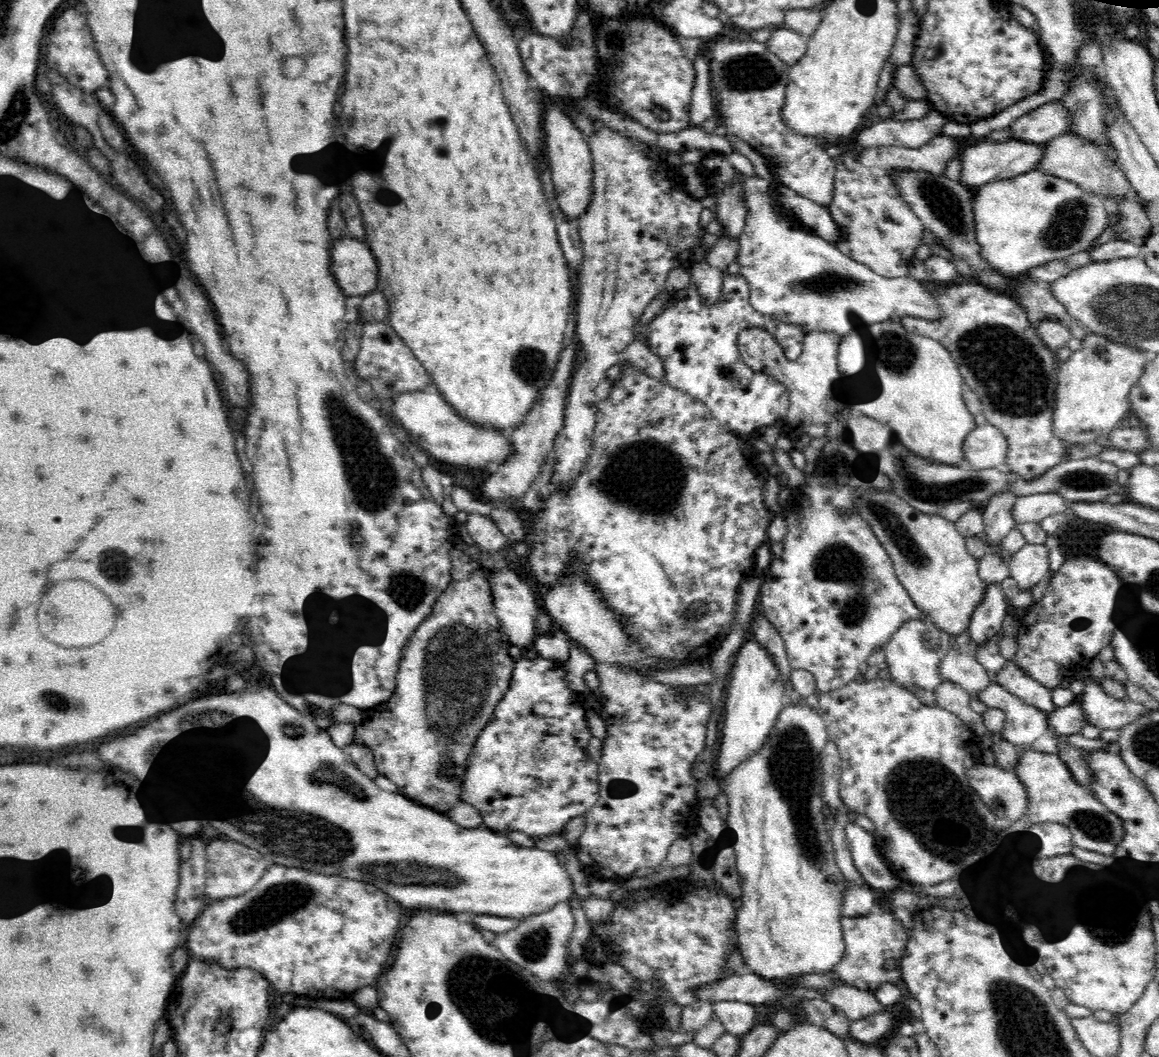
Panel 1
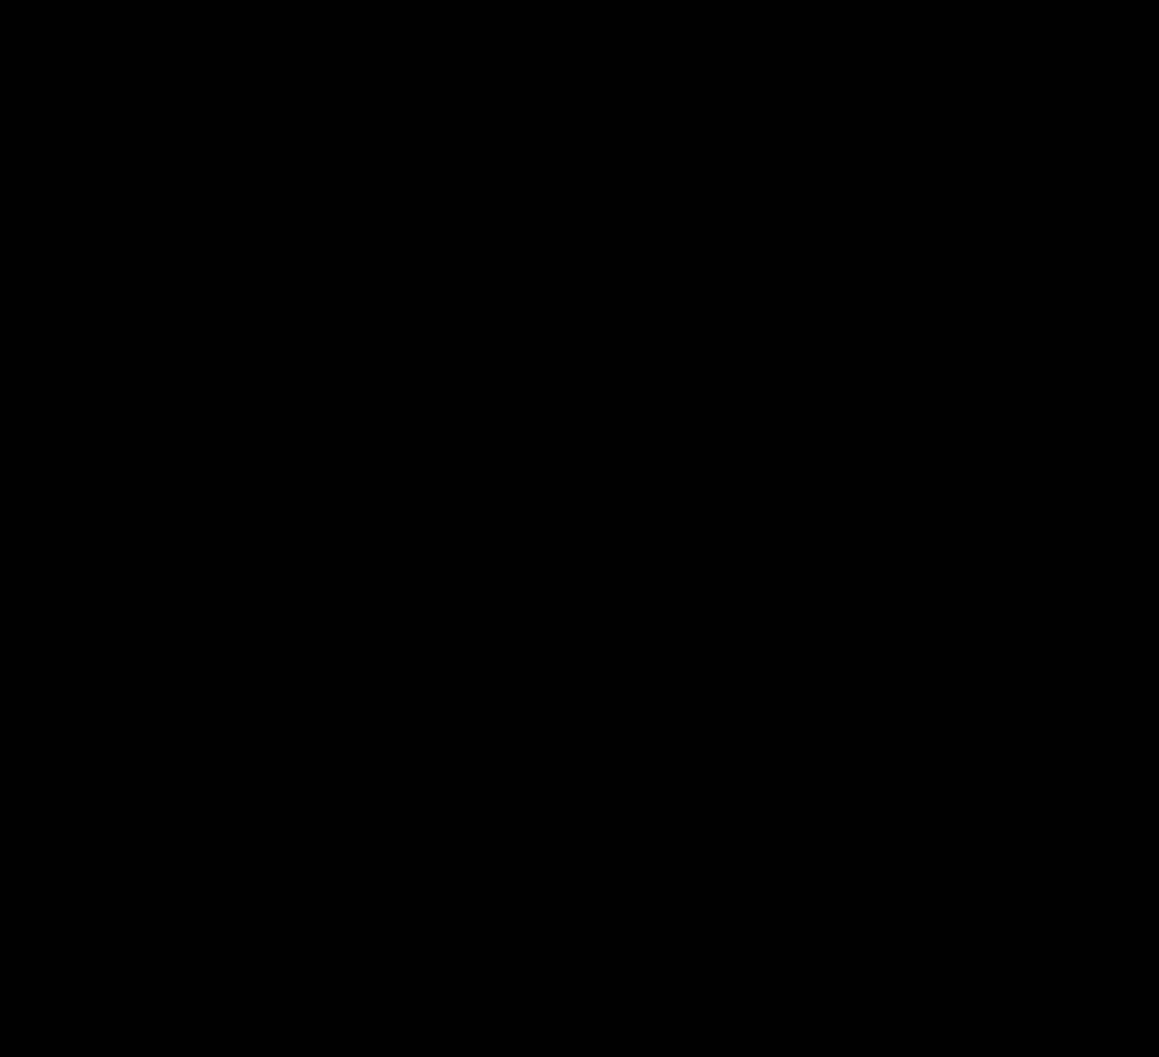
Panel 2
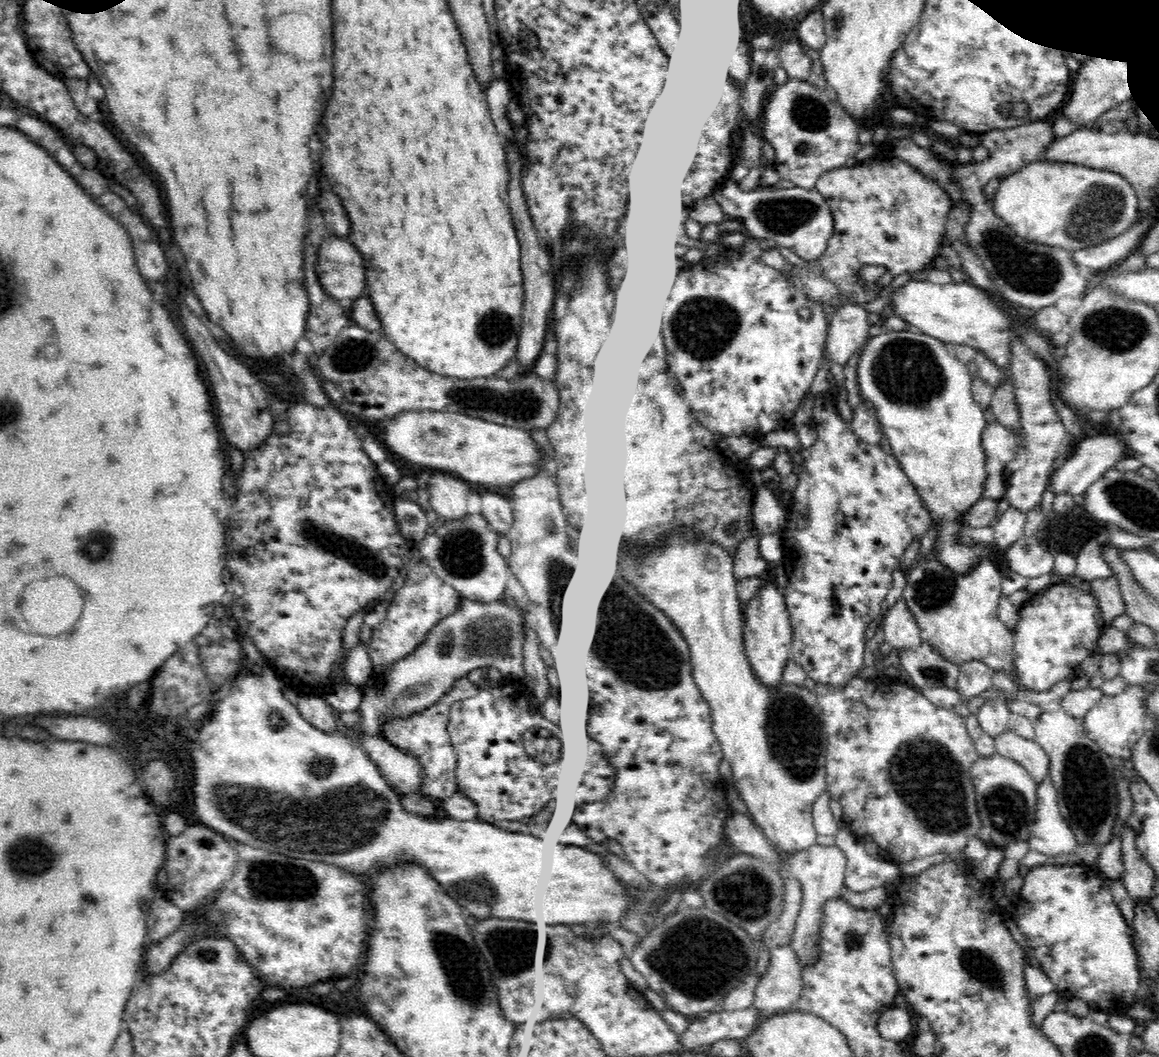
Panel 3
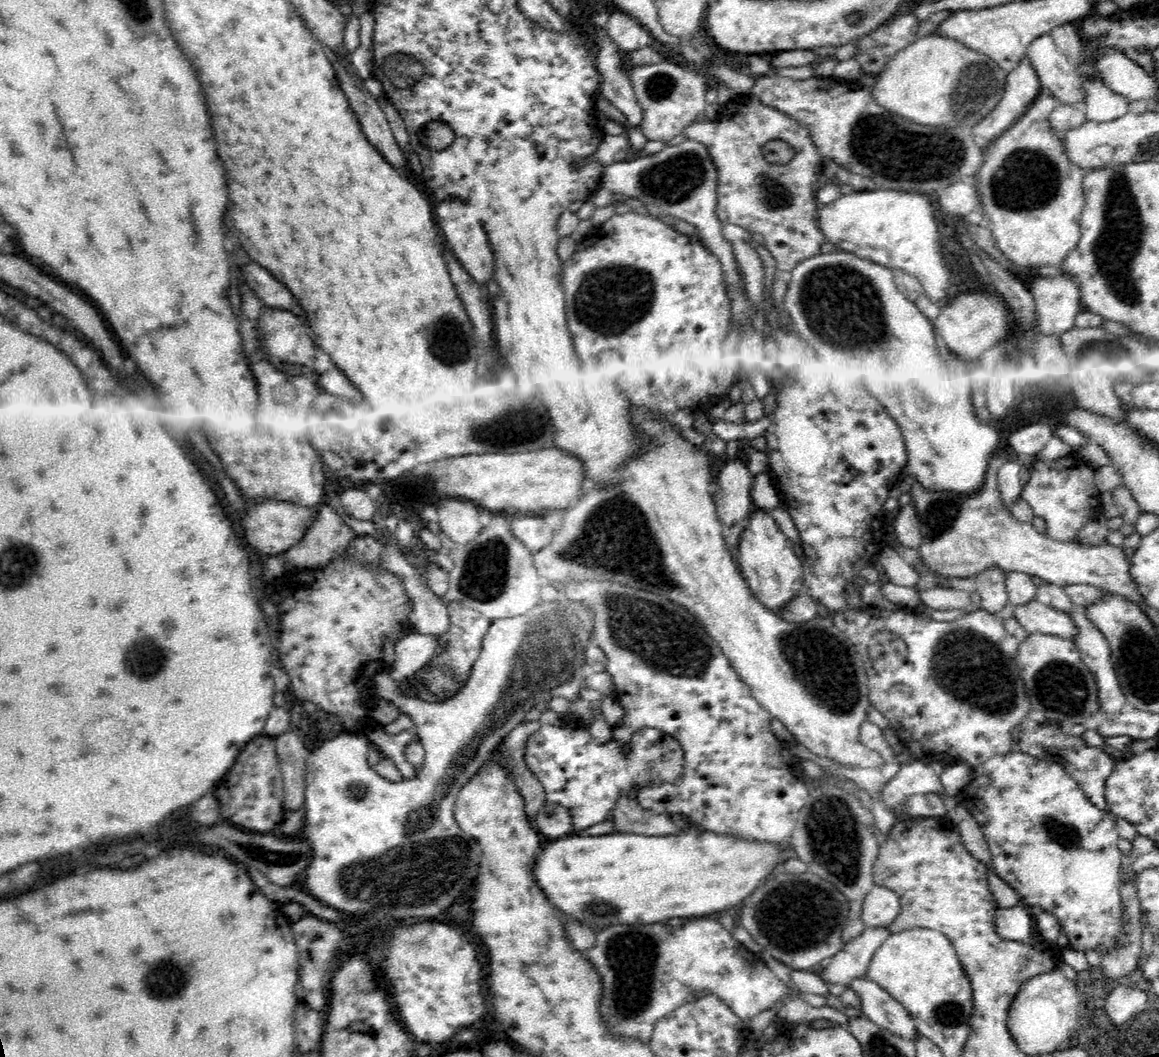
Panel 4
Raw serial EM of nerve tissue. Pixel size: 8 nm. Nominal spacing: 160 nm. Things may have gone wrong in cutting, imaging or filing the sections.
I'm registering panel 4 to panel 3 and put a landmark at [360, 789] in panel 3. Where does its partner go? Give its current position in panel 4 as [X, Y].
[453, 836]

